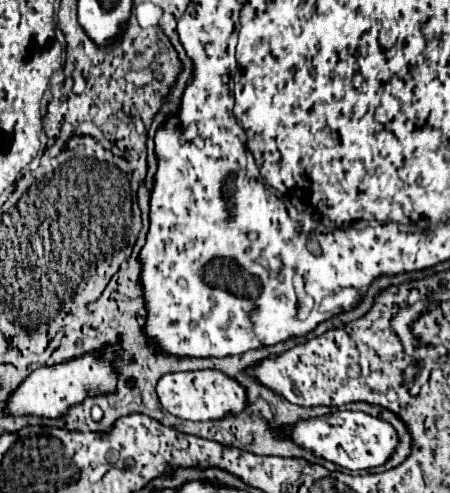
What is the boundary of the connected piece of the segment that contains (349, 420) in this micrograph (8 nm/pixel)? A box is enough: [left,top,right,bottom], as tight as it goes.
[281,410,399,470]

